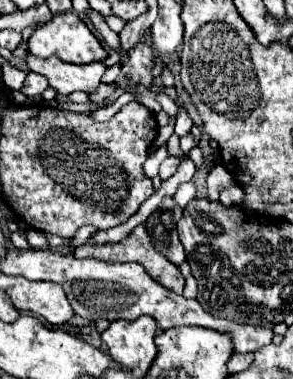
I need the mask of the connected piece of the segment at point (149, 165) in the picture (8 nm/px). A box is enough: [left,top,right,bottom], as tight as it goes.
[143,145,167,179]

